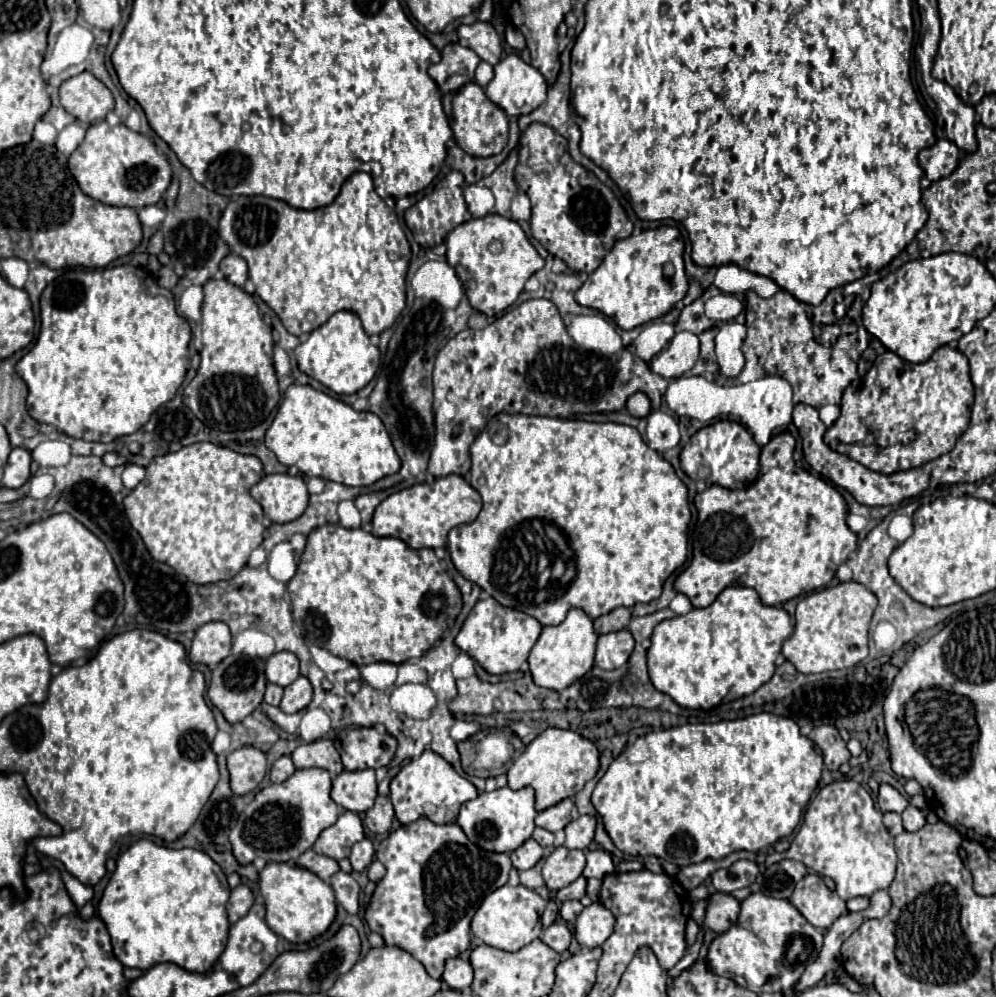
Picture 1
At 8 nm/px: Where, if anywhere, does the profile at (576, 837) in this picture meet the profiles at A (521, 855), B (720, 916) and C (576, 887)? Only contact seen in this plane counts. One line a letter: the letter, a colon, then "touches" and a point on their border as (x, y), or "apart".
A: apart
B: apart
C: apart

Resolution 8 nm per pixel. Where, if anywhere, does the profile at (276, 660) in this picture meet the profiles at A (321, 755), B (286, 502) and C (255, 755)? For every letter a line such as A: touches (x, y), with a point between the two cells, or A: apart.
A: apart
B: apart
C: apart

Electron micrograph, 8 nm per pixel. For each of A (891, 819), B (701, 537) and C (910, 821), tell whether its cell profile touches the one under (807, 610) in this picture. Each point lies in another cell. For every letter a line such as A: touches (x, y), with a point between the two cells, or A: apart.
A: apart
B: touches (820, 588)
C: apart

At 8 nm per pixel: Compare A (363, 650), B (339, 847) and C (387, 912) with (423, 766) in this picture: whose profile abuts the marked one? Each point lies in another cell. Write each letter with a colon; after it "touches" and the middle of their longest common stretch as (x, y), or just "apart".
A: apart
B: apart
C: touches (428, 818)

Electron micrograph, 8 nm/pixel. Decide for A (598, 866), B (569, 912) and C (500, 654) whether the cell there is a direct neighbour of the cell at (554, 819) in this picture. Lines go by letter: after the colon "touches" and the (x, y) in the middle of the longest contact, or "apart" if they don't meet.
A: apart
B: apart
C: apart

